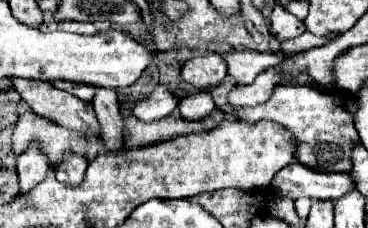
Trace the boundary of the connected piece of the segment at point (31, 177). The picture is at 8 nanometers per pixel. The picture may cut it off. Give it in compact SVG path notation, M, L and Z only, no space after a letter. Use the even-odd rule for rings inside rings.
M32 141L28 145L26 153L20 153L16 159L18 177L20 177L20 193L26 193L32 189L32 185L38 185L50 175L50 165L44 161L44 153L40 153L40 145Z

